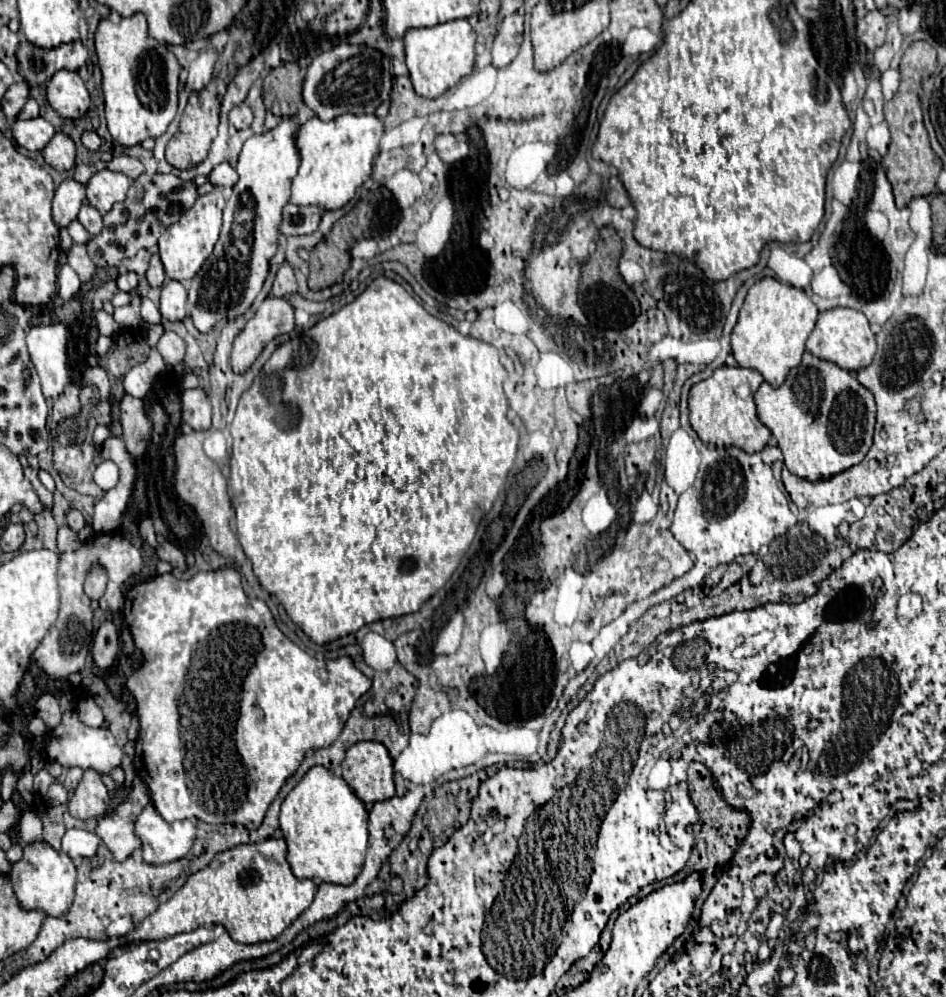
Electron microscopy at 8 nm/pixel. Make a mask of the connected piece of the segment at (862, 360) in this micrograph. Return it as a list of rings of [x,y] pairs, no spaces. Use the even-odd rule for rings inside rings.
[[[838,307],[820,313],[816,327],[806,341],[806,351],[822,361],[836,363],[838,367],[850,373],[858,373],[860,369],[866,369],[872,363],[876,355],[876,339],[874,339],[874,331],[868,325],[868,319],[860,311]]]

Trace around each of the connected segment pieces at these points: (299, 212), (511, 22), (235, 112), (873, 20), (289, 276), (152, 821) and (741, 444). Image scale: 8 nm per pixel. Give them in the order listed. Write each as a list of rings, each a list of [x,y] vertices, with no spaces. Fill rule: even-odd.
[[[288,203],[282,211],[282,227],[280,231],[290,237],[290,235],[312,235],[322,219],[322,209],[308,205],[308,207],[298,207]]]
[[[520,13],[508,15],[502,21],[498,35],[494,39],[494,47],[492,47],[492,65],[494,67],[502,69],[514,61],[514,57],[520,51],[522,33],[524,33],[524,17]]]
[[[246,103],[236,105],[236,107],[230,111],[228,121],[230,121],[230,125],[234,125],[236,129],[246,129],[246,127],[250,127],[250,123],[252,123],[252,111],[250,111],[250,107],[248,107]]]
[[[870,11],[866,17],[858,19],[856,31],[858,31],[858,39],[870,51],[876,51],[886,41],[886,17],[882,17],[880,11]]]
[[[284,263],[274,279],[274,285],[272,285],[272,291],[270,291],[270,297],[288,297],[288,295],[294,295],[296,293],[296,277],[294,277],[294,269]]]
[[[146,805],[136,817],[134,833],[142,841],[144,861],[148,865],[166,865],[186,857],[194,843],[196,827],[188,819],[166,823],[152,805]]]
[[[720,367],[714,375],[690,389],[690,425],[706,445],[738,447],[746,453],[758,453],[768,445],[770,431],[758,421],[754,393],[762,385],[762,375],[754,369]]]

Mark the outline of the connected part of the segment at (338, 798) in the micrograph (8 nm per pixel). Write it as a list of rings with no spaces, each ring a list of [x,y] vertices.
[[[312,767],[304,779],[288,793],[280,811],[280,831],[288,845],[288,863],[296,879],[312,879],[314,883],[350,885],[362,871],[368,843],[368,811],[364,803],[352,795],[346,781],[324,767]]]

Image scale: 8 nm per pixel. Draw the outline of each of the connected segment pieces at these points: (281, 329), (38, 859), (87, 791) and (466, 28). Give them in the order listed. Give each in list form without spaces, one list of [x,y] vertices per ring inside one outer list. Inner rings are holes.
[[[266,299],[256,315],[246,323],[244,331],[234,339],[232,369],[246,373],[258,359],[262,349],[278,335],[294,331],[294,309],[286,299]]]
[[[30,843],[24,847],[22,861],[12,865],[10,881],[22,909],[42,911],[46,917],[64,917],[74,901],[76,867],[66,853],[54,851],[48,843]]]
[[[86,769],[80,785],[74,791],[74,797],[68,801],[68,811],[72,817],[88,821],[102,817],[106,813],[106,799],[110,805],[108,789],[104,787],[100,775],[94,769]]]
[[[456,19],[426,29],[410,29],[404,37],[404,47],[406,47],[406,67],[410,71],[414,91],[426,99],[436,99],[444,95],[462,77],[472,73],[476,63],[474,45],[476,33],[466,19]]]

